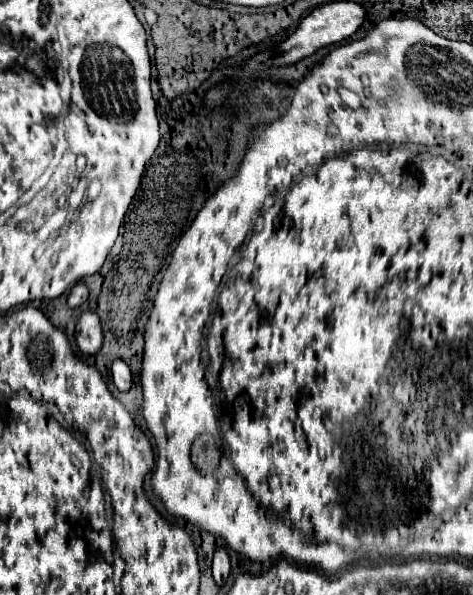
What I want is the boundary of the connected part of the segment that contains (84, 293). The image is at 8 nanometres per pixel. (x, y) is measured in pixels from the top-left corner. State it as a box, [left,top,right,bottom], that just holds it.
[69,283,89,309]

